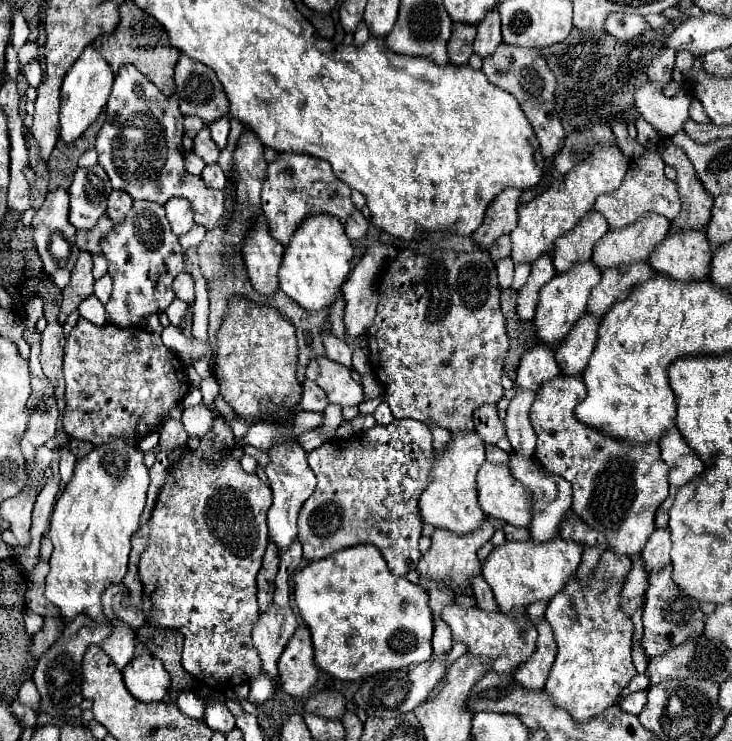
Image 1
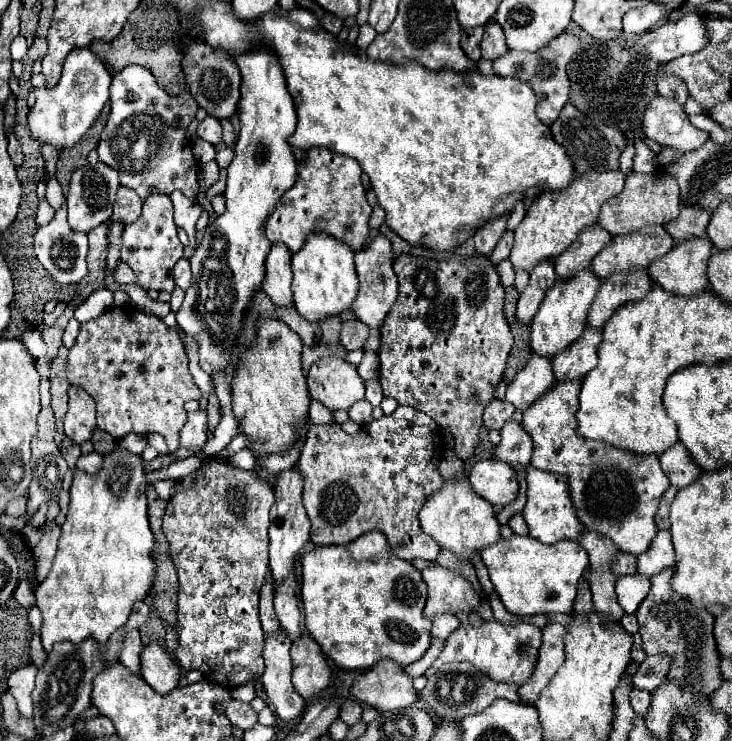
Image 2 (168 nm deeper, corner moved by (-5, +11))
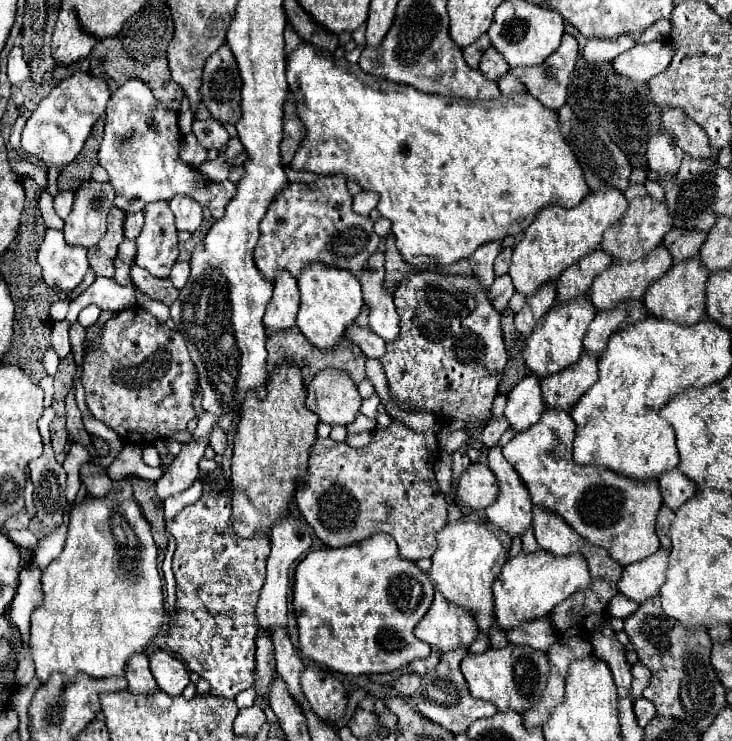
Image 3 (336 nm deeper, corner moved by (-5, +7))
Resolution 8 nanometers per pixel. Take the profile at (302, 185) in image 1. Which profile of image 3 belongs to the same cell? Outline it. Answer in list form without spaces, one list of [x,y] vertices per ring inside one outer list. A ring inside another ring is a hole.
[[[328,174],[310,184],[290,184],[284,194],[272,202],[268,216],[264,216],[260,224],[254,262],[268,280],[274,280],[282,268],[298,278],[300,270],[310,262],[346,268],[358,276],[360,270],[366,268],[366,260],[378,250],[378,244],[380,236],[372,230],[370,216],[352,212],[352,194],[346,188],[346,178]]]

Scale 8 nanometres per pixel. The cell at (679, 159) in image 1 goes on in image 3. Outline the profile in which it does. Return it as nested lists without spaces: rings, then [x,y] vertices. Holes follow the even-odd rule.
[[[672,228],[672,232],[668,232],[662,240],[662,244],[670,250],[670,254],[674,256],[674,262],[686,260],[690,256],[698,256],[700,248],[706,240],[706,232],[704,230],[686,230],[686,228]]]

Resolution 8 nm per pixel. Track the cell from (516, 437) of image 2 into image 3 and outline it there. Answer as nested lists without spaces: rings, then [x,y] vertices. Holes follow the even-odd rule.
[[[502,446],[490,448],[488,466],[500,482],[498,500],[486,510],[488,520],[508,536],[522,536],[532,520],[532,500],[528,500],[528,488],[524,488],[524,482],[516,476],[512,464],[504,460]]]

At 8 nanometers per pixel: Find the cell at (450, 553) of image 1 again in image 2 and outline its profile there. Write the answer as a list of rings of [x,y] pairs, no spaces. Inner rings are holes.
[[[430,566],[422,572],[428,586],[424,616],[434,620],[438,614],[470,614],[480,602],[472,584],[456,572],[440,566]]]

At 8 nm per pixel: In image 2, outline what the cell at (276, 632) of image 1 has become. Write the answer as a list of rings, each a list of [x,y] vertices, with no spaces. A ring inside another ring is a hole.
[[[274,632],[264,640],[264,660],[266,670],[262,674],[262,684],[268,696],[268,704],[282,720],[294,720],[304,710],[304,698],[294,690],[290,682],[292,660],[290,660],[292,642],[284,632]]]

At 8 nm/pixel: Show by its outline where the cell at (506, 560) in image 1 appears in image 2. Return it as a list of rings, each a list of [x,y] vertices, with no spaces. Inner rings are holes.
[[[512,536],[492,548],[484,548],[482,560],[504,608],[516,616],[572,612],[578,580],[588,568],[588,552],[574,540],[562,540],[546,546],[532,536]]]

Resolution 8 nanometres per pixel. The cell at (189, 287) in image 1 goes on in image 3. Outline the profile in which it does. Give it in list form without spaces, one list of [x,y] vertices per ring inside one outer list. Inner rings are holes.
[[[176,262],[176,264],[172,266],[170,280],[172,280],[172,284],[174,284],[176,290],[182,290],[182,288],[184,288],[184,284],[186,284],[186,280],[188,280],[188,274],[190,274],[188,262]]]

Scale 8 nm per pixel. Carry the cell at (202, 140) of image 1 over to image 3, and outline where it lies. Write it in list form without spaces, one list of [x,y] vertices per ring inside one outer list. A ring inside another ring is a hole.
[[[194,120],[194,126],[192,126],[192,132],[194,136],[198,138],[198,142],[204,146],[204,148],[216,148],[216,150],[224,150],[226,142],[228,142],[228,132],[224,130],[224,126],[218,122],[218,120]]]

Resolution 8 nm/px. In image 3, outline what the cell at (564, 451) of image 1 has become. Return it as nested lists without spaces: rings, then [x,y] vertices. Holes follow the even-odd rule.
[[[546,408],[538,424],[518,432],[504,446],[504,456],[524,480],[534,504],[562,516],[588,542],[608,548],[616,562],[628,566],[652,556],[660,548],[654,532],[656,514],[662,506],[658,480],[634,480],[604,466],[576,464],[572,458],[574,436],[576,422],[572,416],[566,410]]]

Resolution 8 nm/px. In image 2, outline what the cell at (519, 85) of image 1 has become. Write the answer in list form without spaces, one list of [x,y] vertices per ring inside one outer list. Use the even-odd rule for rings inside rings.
[[[560,34],[556,40],[552,40],[552,44],[548,44],[548,48],[542,48],[540,52],[512,52],[508,50],[500,60],[494,60],[494,72],[498,76],[512,76],[518,78],[522,82],[528,82],[538,98],[538,116],[544,124],[552,124],[552,120],[556,120],[556,116],[560,114],[562,106],[568,102],[568,90],[570,90],[570,82],[568,82],[568,62],[572,60],[572,56],[578,52],[580,48],[580,40],[574,34]]]

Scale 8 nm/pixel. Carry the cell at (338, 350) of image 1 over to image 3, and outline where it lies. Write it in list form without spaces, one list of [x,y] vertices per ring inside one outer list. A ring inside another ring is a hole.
[[[356,322],[348,326],[348,332],[346,332],[346,338],[360,346],[360,350],[368,356],[368,358],[382,358],[384,356],[384,340],[380,336],[376,336],[370,328],[362,328],[358,326]]]

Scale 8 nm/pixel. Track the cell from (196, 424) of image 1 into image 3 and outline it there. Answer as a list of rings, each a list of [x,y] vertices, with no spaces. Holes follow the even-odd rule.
[[[206,438],[192,440],[182,446],[180,454],[170,462],[168,472],[156,482],[156,492],[160,500],[166,500],[168,496],[174,496],[182,490],[186,490],[200,474],[198,462],[204,456],[204,450],[208,446]]]

